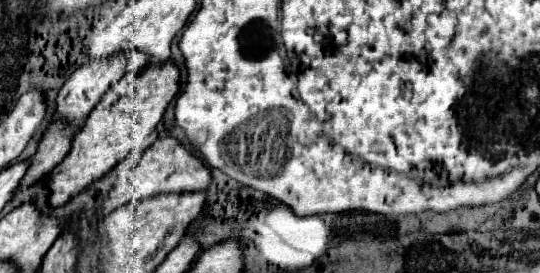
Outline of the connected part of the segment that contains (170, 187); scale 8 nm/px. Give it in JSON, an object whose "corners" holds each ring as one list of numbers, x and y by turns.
{"corners":[[166,137,166,139,158,139,150,149,146,149,146,153,142,155,142,161,132,169,130,179,122,179,118,181,106,195,106,199,102,201,102,205,98,207,98,219,102,219,106,213,112,213,114,209,128,205,136,199,150,199,156,197,160,193,178,193,180,191,204,191,210,183,210,169,190,153,190,149,182,147,176,139]]}

